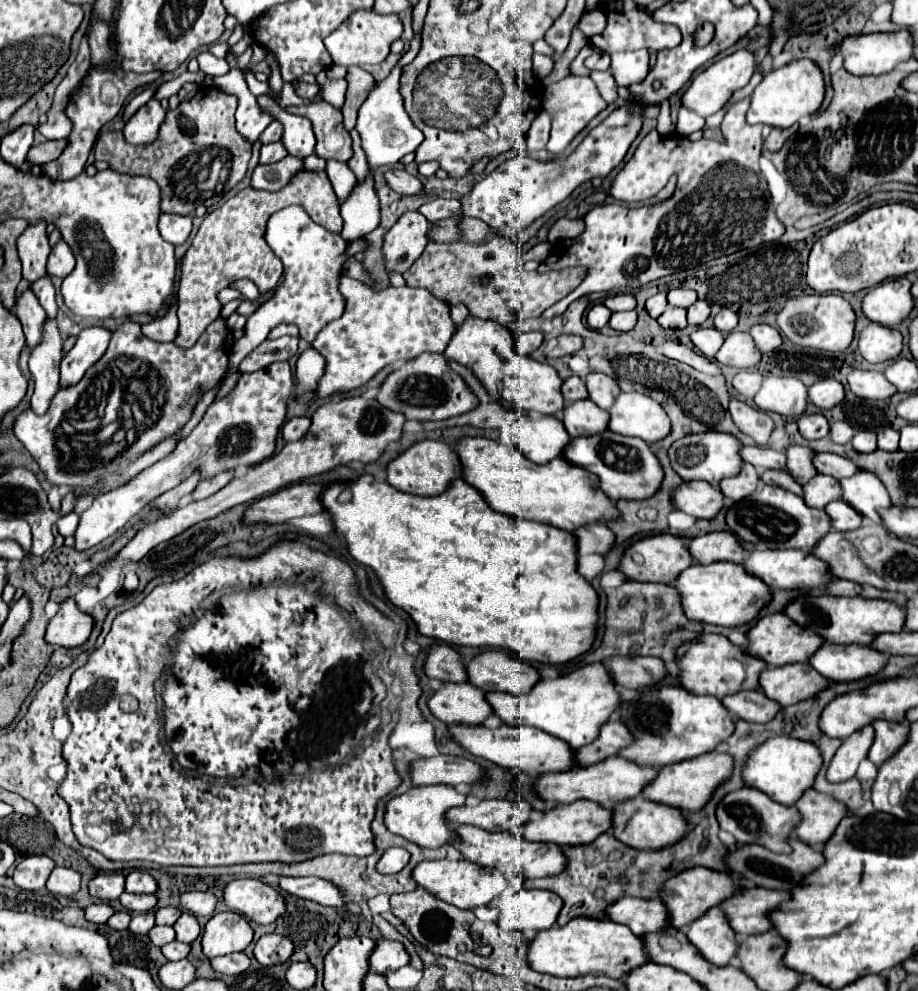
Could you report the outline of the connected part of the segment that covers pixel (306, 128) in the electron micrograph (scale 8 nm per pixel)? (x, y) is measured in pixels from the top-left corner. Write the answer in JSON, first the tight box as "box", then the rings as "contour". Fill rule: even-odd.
{"box":[257,97,315,157],"contour":[[[259,97],[257,101],[265,111],[273,113],[275,119],[279,119],[283,123],[283,127],[285,127],[283,145],[291,155],[307,157],[307,155],[311,155],[315,151],[315,135],[313,135],[311,121],[307,121],[307,117],[299,117],[299,115],[291,115],[291,113],[283,111],[269,97]]]}

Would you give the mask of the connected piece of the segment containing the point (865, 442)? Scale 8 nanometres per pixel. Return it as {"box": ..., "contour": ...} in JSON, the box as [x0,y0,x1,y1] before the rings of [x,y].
{"box":[851,431,877,453],"contour":[[[859,431],[859,433],[853,437],[851,445],[853,445],[855,451],[859,451],[859,453],[871,453],[871,451],[877,449],[877,435],[875,435],[873,431]]]}

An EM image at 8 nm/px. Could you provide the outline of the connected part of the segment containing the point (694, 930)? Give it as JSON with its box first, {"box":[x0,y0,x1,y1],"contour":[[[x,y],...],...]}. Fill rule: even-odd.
{"box":[687,907,739,967],"contour":[[[719,907],[709,909],[703,917],[693,921],[687,929],[687,939],[707,961],[719,967],[729,965],[739,949],[735,931],[727,925],[727,917],[723,917],[723,909]]]}

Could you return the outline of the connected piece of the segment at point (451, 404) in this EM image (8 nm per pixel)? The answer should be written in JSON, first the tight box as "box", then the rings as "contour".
{"box":[377,353,477,421],"contour":[[[423,353],[393,371],[385,383],[381,385],[381,393],[377,401],[387,409],[401,411],[407,419],[417,421],[443,421],[457,415],[463,415],[477,407],[477,397],[471,393],[463,377],[459,377],[447,363],[447,359],[439,353]]]}

